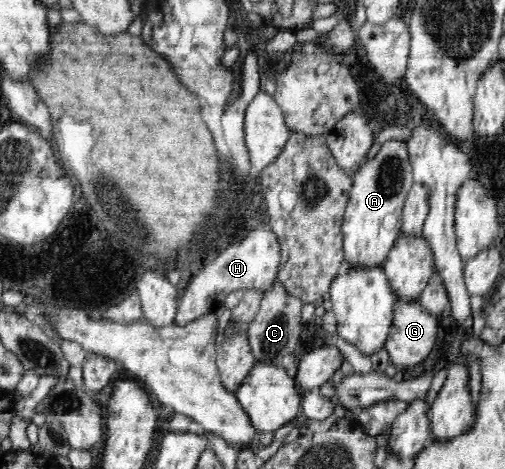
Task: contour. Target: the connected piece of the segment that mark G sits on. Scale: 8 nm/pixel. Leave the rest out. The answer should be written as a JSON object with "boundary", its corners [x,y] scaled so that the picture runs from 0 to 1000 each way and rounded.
{"boundary":[[[784,638],[780,684],[764,723],[762,744],[790,787],[822,783],[853,753],[861,736],[867,680],[830,642],[800,646]]]}

